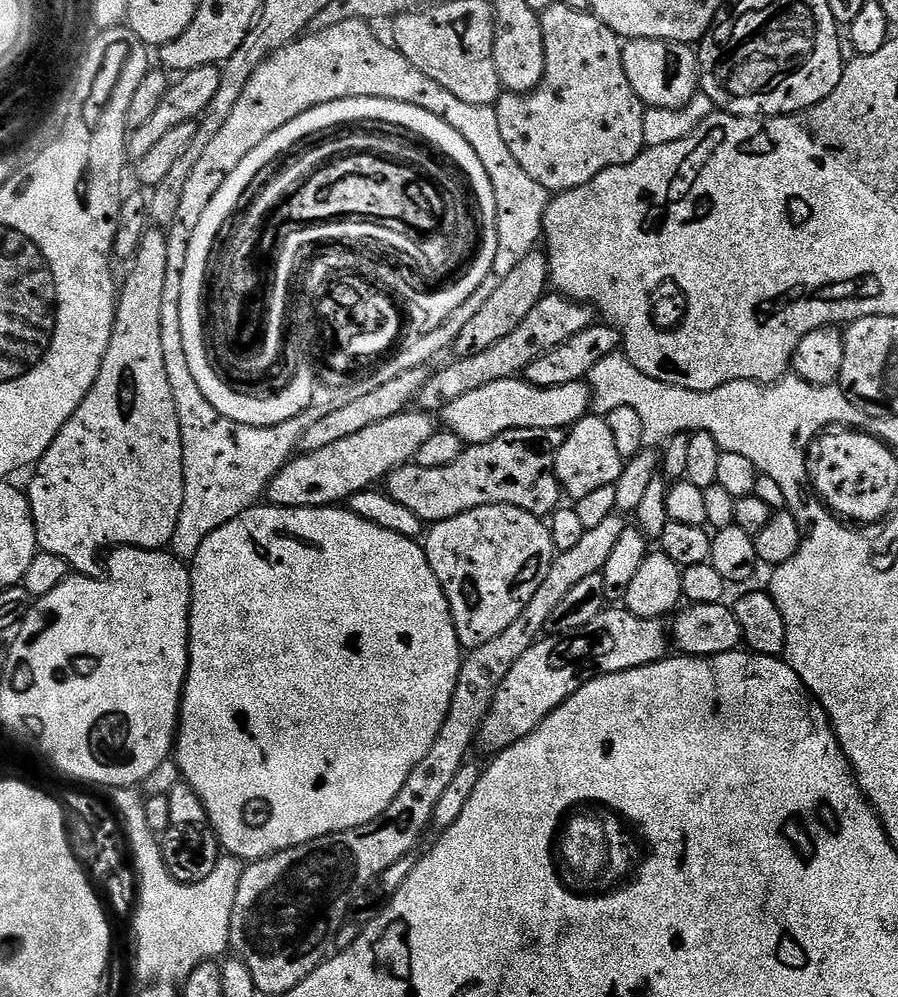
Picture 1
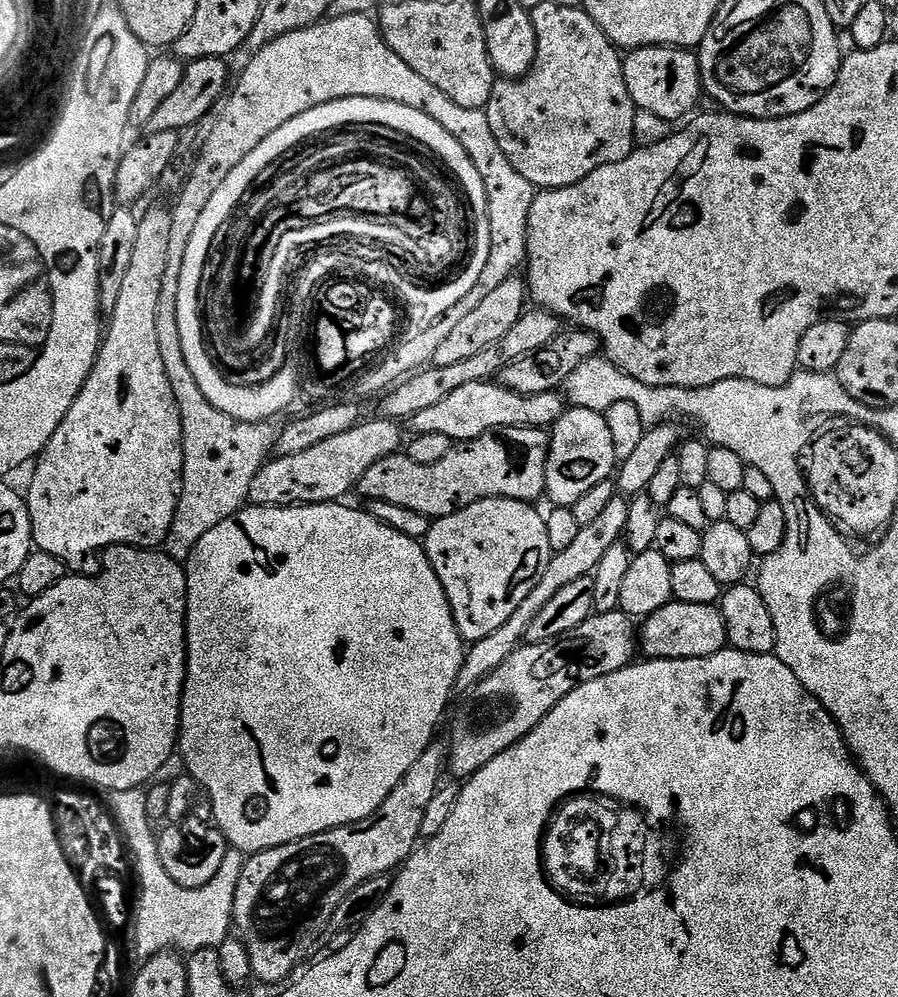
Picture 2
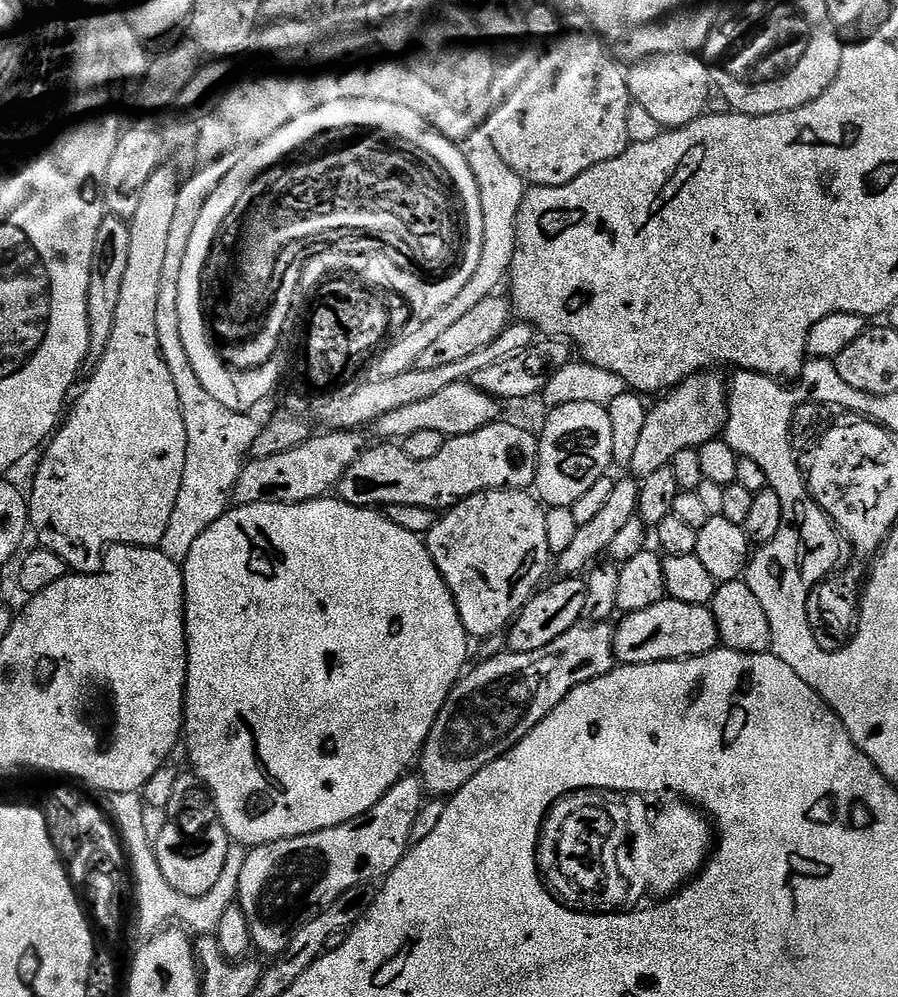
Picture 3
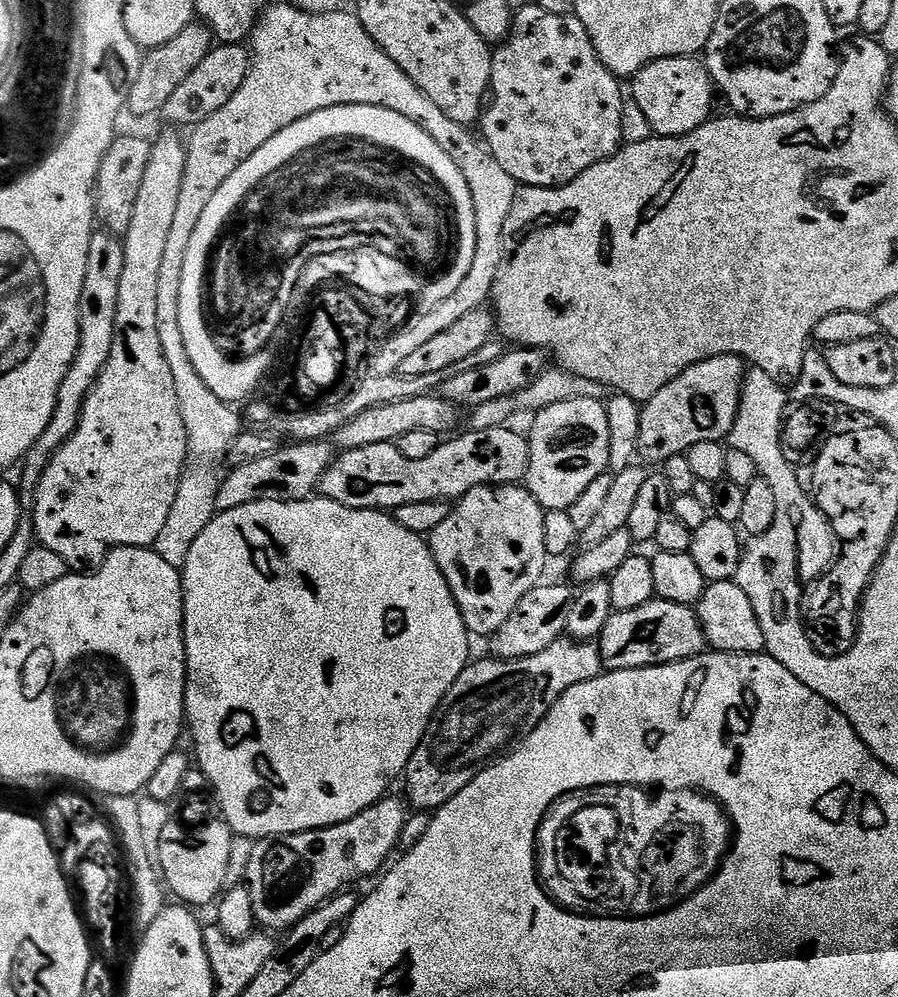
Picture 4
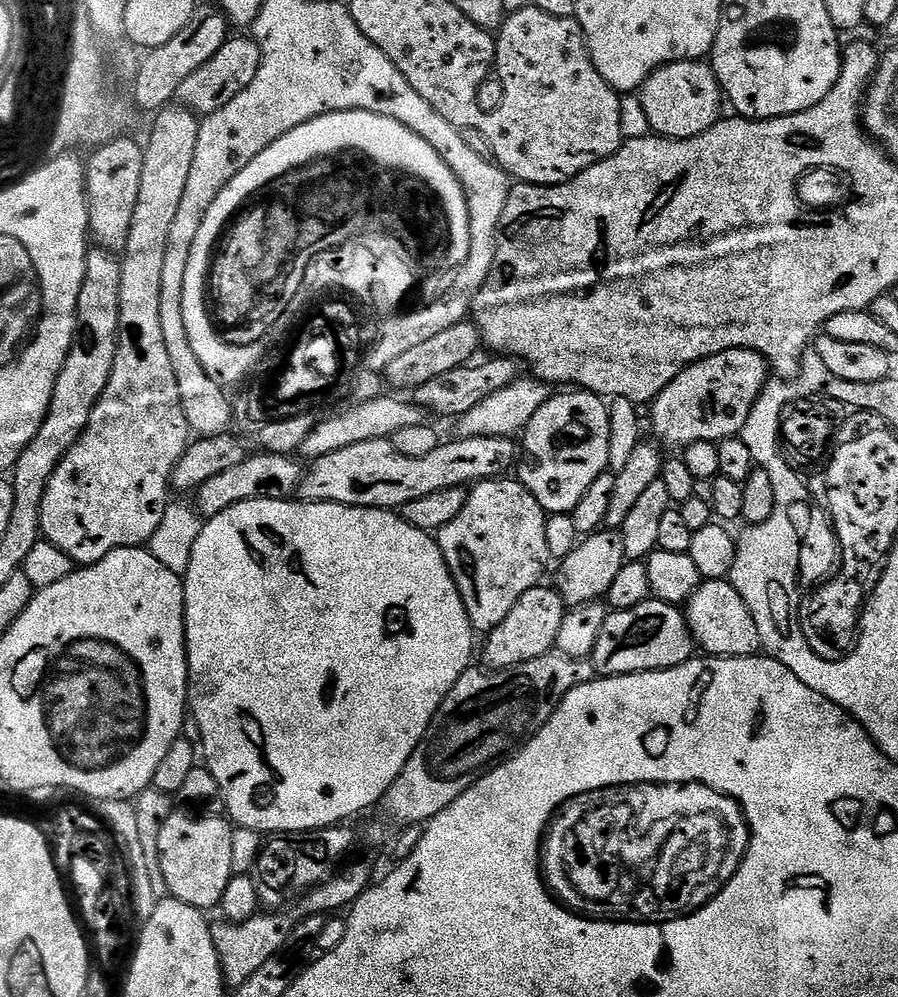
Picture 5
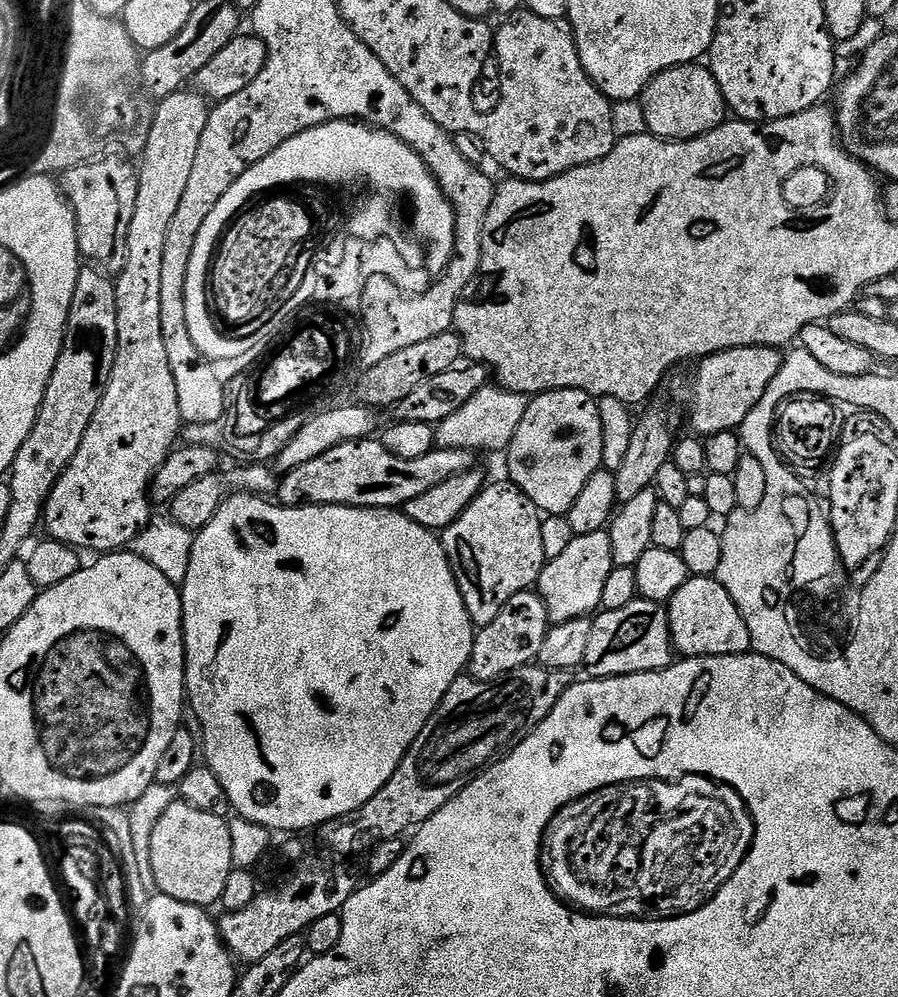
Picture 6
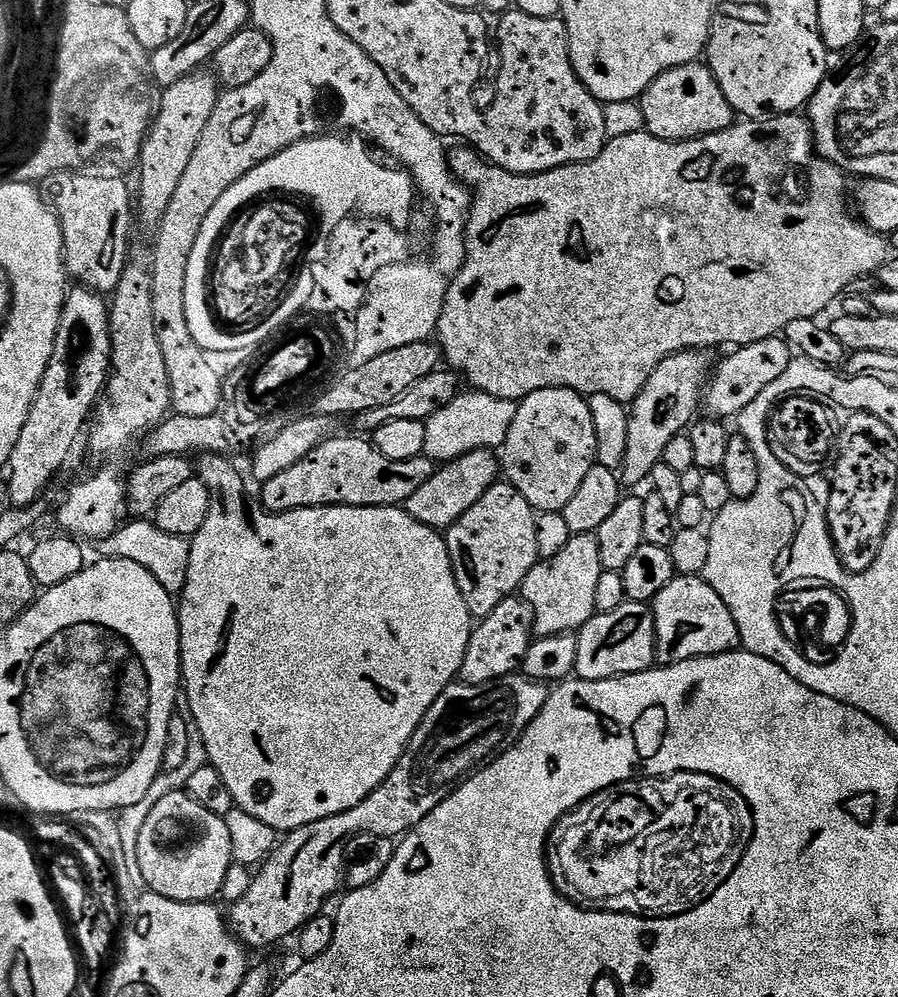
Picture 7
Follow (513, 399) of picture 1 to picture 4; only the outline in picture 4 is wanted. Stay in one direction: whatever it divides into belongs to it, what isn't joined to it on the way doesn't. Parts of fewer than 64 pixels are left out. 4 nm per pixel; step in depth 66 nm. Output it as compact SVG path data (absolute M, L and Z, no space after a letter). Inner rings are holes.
M439 394L406 398L402 402L390 402L386 406L376 406L374 410L366 410L365 413L358 414L358 418L354 418L335 432L334 444L340 452L349 452L362 446L397 442L404 434L416 430L448 434L453 431L451 428L459 422L460 416L462 416L461 409Z

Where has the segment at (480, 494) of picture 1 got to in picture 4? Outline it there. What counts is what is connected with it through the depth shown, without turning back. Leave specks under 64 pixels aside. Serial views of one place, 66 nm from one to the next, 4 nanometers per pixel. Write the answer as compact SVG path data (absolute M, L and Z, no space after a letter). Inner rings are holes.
M501 426L477 432L465 430L461 436L453 435L453 440L440 442L432 454L423 459L406 458L399 452L395 443L362 446L349 452L340 452L332 465L322 474L319 495L325 500L333 500L347 508L374 508L377 510L395 510L398 506L411 504L439 504L460 500L470 490L481 488L484 484L519 485L528 475L530 450L528 437L522 431L515 432L512 426Z

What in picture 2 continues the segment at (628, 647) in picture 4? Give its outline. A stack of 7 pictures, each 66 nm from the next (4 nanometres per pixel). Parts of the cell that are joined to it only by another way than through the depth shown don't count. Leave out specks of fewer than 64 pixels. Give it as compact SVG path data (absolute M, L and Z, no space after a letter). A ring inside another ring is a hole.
M673 600L650 614L639 625L638 648L645 657L654 660L689 660L706 658L724 651L729 647L726 622L716 604L694 606L690 602Z

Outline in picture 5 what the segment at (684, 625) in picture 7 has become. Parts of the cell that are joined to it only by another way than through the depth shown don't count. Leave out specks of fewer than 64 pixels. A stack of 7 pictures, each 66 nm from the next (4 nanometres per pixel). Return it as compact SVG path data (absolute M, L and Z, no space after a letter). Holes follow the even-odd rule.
M731 579L701 582L686 601L683 613L692 643L701 653L710 656L754 656L761 651L754 620L740 595L734 590Z

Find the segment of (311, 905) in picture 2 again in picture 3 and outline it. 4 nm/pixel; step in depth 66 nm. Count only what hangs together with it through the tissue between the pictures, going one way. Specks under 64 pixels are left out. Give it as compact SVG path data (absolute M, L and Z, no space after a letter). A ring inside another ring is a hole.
M406 774L397 782L381 800L373 806L366 814L362 814L358 818L354 818L345 824L339 824L333 828L326 830L318 830L311 832L305 836L298 838L290 838L289 840L279 840L278 842L270 842L269 844L257 844L248 852L246 862L242 866L242 878L238 878L238 907L246 914L246 922L250 924L252 931L252 942L257 949L268 955L268 958L275 958L286 951L288 944L292 941L292 933L296 931L299 924L310 922L314 918L318 918L318 914L322 914L330 906L334 906L334 902L338 902L338 898L342 898L342 894L346 894L346 890L351 888L359 888L361 886L371 885L373 882L383 881L385 876L391 874L398 866L398 862L402 862L402 858L407 854L412 844L412 830L414 828L414 818L418 818L418 810L426 803L426 789L416 774Z

